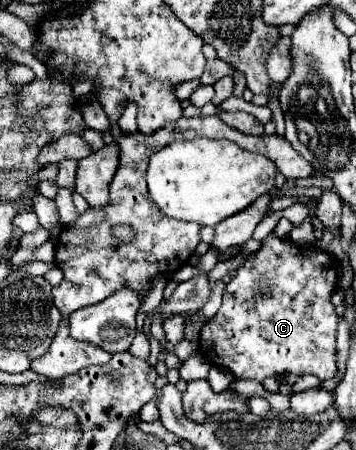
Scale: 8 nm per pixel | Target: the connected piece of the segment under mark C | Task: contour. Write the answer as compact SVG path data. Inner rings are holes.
M269 233L263 239L261 251L257 251L235 277L227 283L223 303L215 317L211 317L199 337L199 351L215 365L233 373L235 379L263 381L277 375L315 375L319 379L331 379L335 367L335 339L339 327L339 315L331 303L331 293L337 287L339 269L335 259L315 245L301 247L291 239L281 239Z

